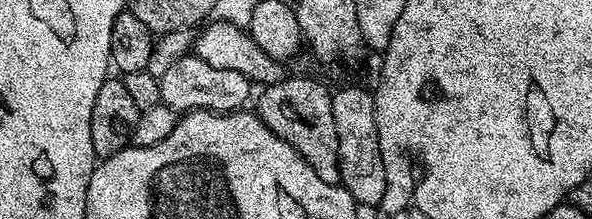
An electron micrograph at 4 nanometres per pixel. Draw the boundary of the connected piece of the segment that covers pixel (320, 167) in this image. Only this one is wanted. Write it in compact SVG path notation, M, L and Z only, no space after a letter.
M292 77L263 86L255 98L255 112L262 123L278 139L282 139L303 157L312 172L318 174L324 184L340 185L340 160L338 159L338 131L334 128L332 93L320 81L312 77Z

